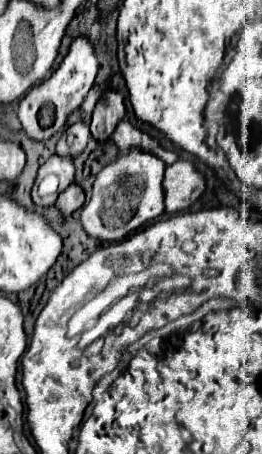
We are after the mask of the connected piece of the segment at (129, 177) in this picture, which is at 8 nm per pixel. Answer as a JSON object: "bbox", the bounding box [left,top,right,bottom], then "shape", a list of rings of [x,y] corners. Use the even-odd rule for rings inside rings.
{"bbox":[82,150,164,242],"shape":[[[132,150],[128,156],[118,156],[116,162],[108,164],[94,182],[92,188],[92,198],[90,202],[82,208],[82,226],[88,236],[100,240],[100,242],[120,242],[124,240],[130,232],[136,232],[150,220],[158,218],[164,214],[164,188],[162,188],[162,178],[164,178],[164,162],[148,152]]]}

